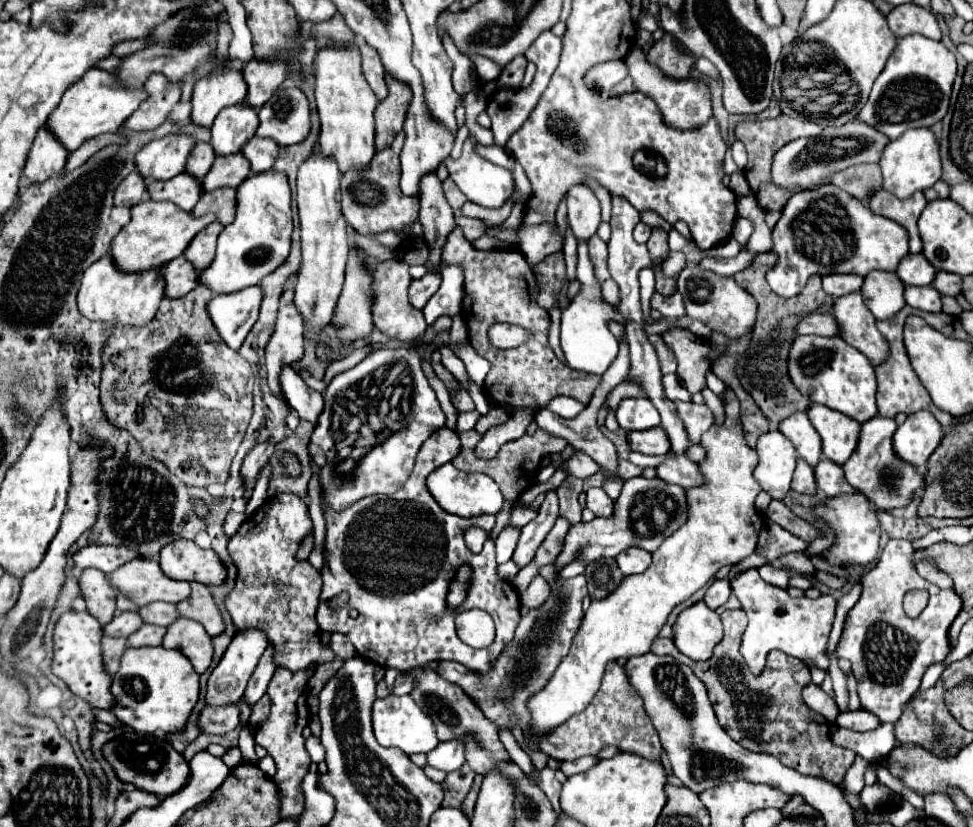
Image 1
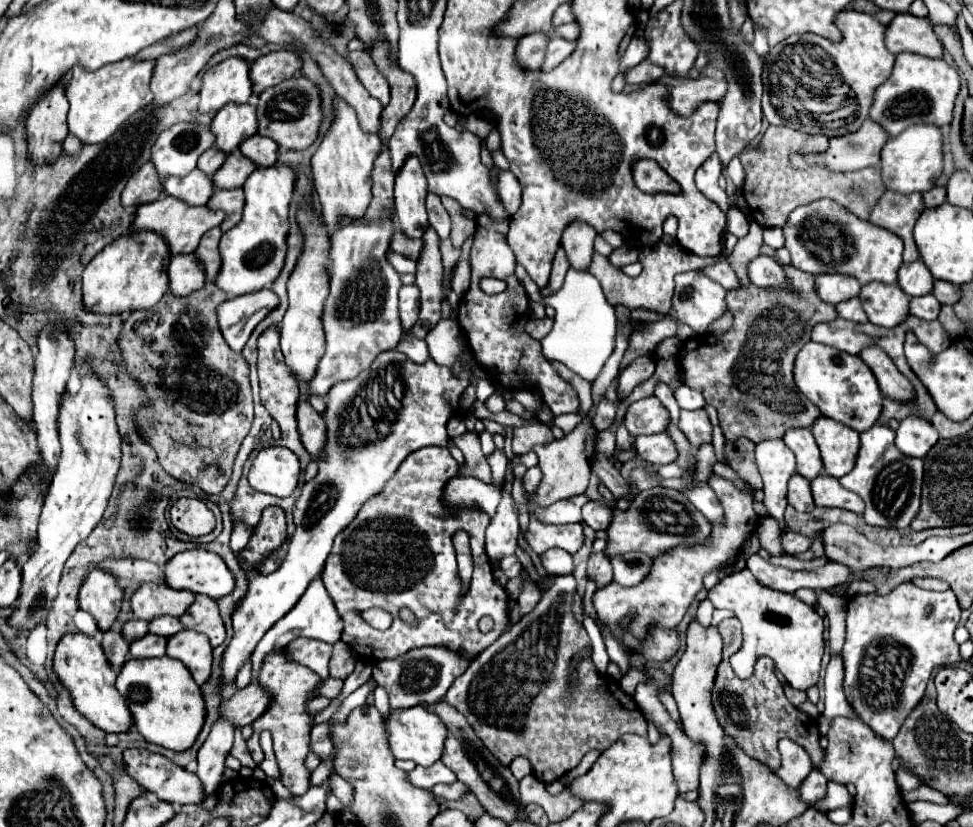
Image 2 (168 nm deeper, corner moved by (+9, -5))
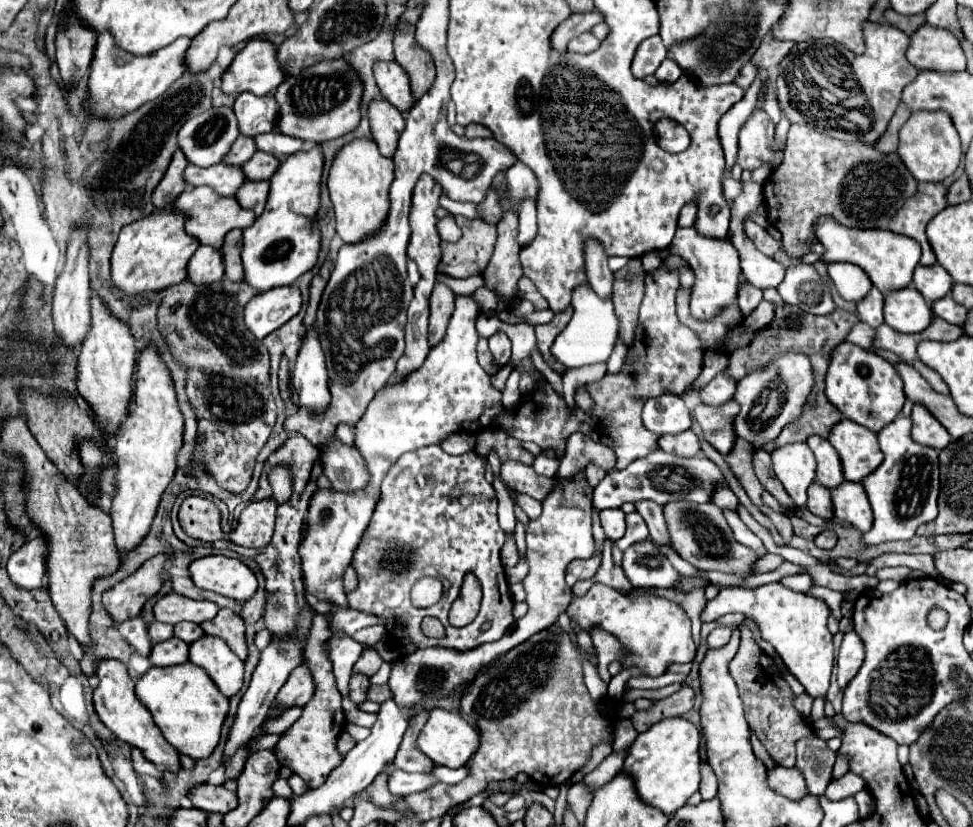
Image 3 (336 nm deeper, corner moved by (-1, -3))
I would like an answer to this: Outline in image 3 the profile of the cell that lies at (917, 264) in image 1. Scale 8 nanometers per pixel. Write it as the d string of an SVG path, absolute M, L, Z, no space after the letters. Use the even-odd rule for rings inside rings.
M935 263L931 267L919 265L913 275L913 285L925 297L927 303L933 303L933 301L945 297L953 289L953 279L939 263Z

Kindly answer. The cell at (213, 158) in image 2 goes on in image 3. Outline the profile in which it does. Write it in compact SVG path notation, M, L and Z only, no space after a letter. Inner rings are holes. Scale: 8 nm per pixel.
M239 135L239 139L233 143L233 149L229 151L229 157L225 157L223 163L243 165L245 161L249 161L253 157L255 151L257 151L255 139L253 137L247 137L247 135Z

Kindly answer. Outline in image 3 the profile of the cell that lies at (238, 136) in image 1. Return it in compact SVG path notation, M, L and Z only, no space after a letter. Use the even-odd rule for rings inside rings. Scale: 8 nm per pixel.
M249 91L237 95L233 111L237 115L241 133L249 137L273 131L279 117L279 105L273 95L257 97Z

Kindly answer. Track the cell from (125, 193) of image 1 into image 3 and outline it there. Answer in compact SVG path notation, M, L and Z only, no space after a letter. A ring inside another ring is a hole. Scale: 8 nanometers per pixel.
M177 149L163 181L157 185L157 189L153 193L153 205L155 207L159 207L159 209L171 207L175 203L175 199L187 189L187 183L183 179L183 169L185 167L187 167L187 159L185 159L183 151Z

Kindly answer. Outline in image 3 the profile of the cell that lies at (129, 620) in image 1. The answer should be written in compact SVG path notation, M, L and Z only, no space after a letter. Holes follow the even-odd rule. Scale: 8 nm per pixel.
M155 621L155 623L149 625L149 637L151 637L155 643L167 641L169 637L173 637L173 627L171 627L171 625L161 625L159 621Z

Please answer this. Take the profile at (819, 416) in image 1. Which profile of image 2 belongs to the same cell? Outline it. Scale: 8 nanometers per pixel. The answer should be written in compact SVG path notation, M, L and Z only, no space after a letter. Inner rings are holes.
M821 415L811 425L811 433L821 451L823 471L827 475L833 475L839 479L853 469L857 459L857 449L859 449L857 431Z

